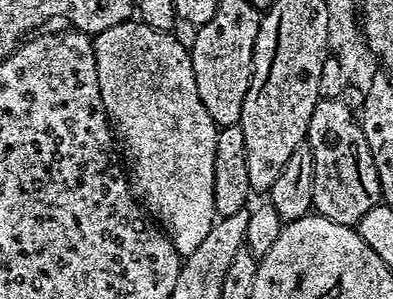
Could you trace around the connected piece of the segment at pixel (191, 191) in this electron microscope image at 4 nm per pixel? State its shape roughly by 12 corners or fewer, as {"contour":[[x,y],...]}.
{"contour":[[95,35],[136,190],[187,256],[218,214],[219,124],[190,48]]}

